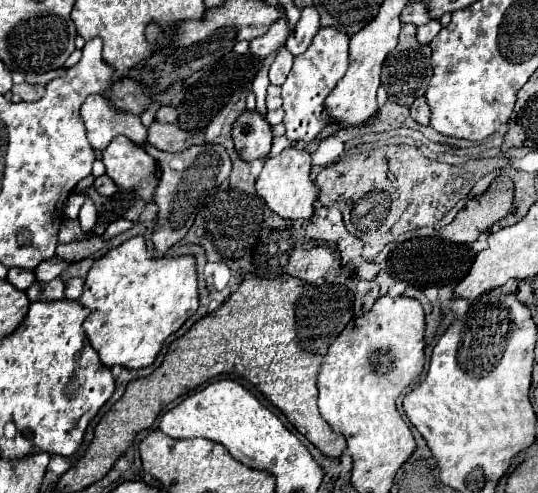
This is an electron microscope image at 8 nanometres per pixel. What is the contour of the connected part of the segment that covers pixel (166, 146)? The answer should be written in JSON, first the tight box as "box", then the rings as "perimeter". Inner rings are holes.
{"box":[148,121,204,151],"perimeter":[[[152,121],[152,125],[148,127],[148,143],[152,143],[154,147],[158,147],[160,151],[184,151],[190,145],[198,145],[202,143],[204,133],[186,133],[182,129],[178,129],[172,123],[160,123],[160,121]]]}

